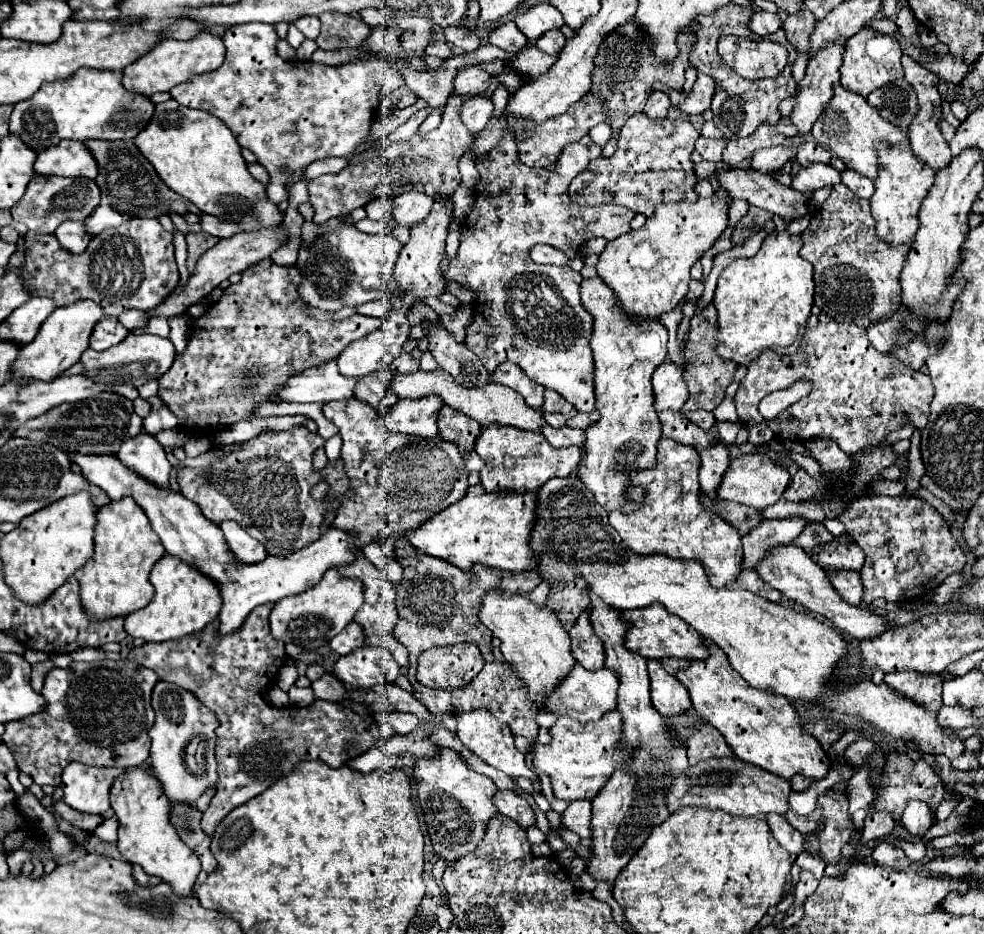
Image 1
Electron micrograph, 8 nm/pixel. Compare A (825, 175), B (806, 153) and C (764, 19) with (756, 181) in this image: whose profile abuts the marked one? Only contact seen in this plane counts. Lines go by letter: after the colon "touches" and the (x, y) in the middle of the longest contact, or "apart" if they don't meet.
A: touches (798, 191)
B: apart
C: apart

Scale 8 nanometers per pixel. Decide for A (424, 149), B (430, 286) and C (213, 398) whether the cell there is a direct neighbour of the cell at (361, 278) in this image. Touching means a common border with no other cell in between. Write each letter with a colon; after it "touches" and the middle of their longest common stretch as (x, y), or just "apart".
A: touches (332, 216)
B: touches (394, 269)
C: touches (298, 285)

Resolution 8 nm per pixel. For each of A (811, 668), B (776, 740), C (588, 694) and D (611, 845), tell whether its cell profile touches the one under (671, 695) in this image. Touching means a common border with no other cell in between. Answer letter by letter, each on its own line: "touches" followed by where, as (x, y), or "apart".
A: apart
B: touches (686, 690)
C: apart
D: touches (649, 691)

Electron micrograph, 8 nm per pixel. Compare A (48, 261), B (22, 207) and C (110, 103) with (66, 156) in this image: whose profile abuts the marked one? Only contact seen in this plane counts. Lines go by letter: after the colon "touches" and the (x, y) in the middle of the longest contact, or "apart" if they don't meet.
A: apart
B: touches (65, 176)
C: touches (59, 142)

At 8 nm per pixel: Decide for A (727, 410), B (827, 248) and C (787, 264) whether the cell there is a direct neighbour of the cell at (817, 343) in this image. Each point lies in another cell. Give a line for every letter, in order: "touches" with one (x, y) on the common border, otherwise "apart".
A: touches (736, 410)
B: touches (843, 321)
C: touches (775, 351)

